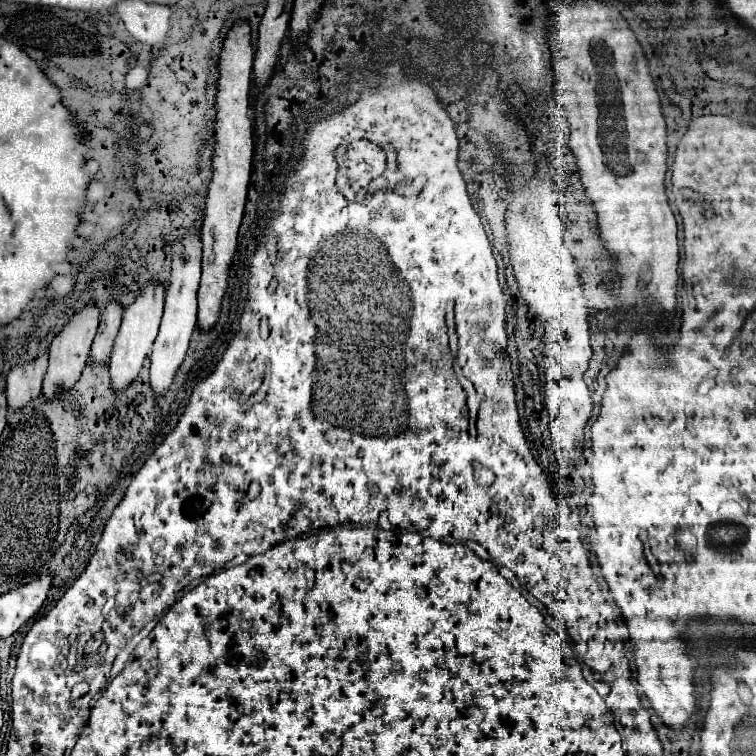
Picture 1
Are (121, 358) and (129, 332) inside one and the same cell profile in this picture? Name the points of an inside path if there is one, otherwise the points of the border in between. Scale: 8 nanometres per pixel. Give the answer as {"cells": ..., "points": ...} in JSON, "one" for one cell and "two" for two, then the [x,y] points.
{"cells":"one","points":[[124,345]]}

